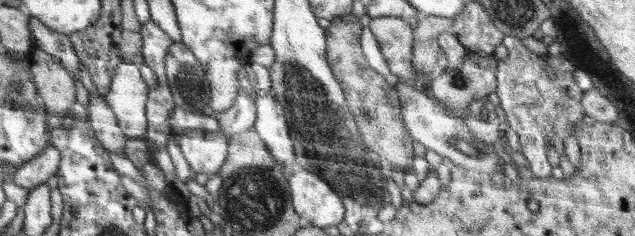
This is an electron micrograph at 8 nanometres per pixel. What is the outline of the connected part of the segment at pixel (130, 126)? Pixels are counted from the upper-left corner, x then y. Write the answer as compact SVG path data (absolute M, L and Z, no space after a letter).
M140 58L124 63L119 68L112 90L105 97L114 108L127 137L143 139L149 126L146 119L149 86L143 77Z

